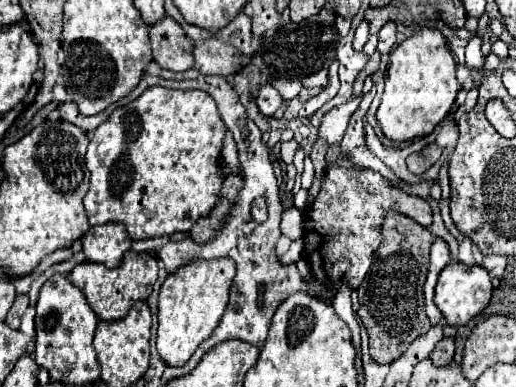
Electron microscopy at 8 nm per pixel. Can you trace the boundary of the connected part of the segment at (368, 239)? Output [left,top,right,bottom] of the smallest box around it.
[304,160,432,296]

